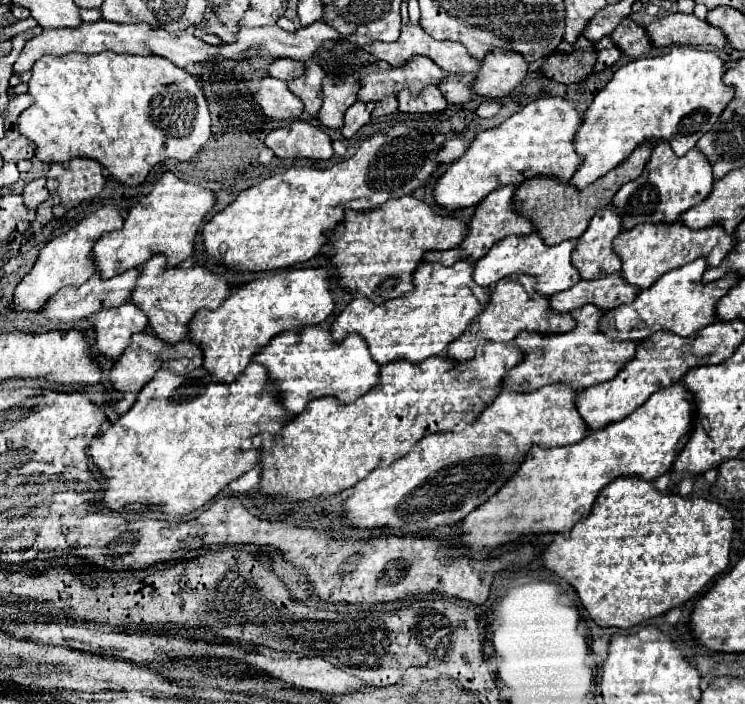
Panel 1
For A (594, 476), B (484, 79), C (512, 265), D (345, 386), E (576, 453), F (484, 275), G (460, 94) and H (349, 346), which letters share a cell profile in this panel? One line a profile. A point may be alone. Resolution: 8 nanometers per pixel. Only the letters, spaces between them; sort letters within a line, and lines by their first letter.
A E
B
C F
D H
G

